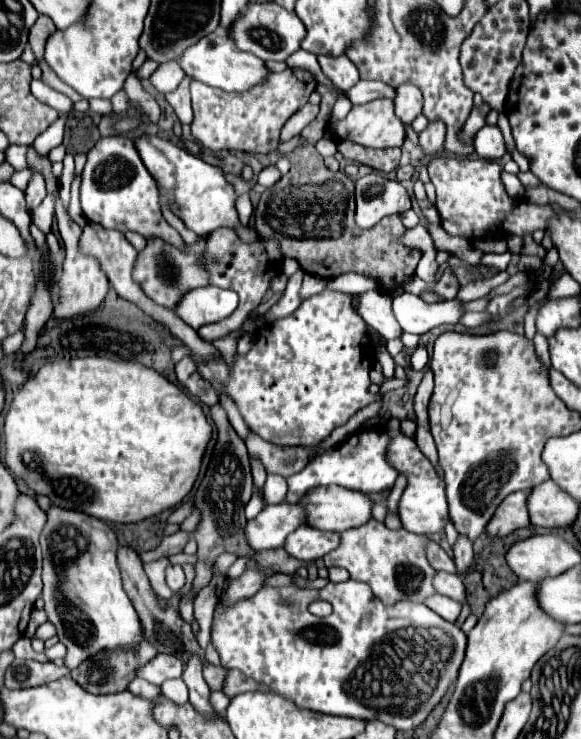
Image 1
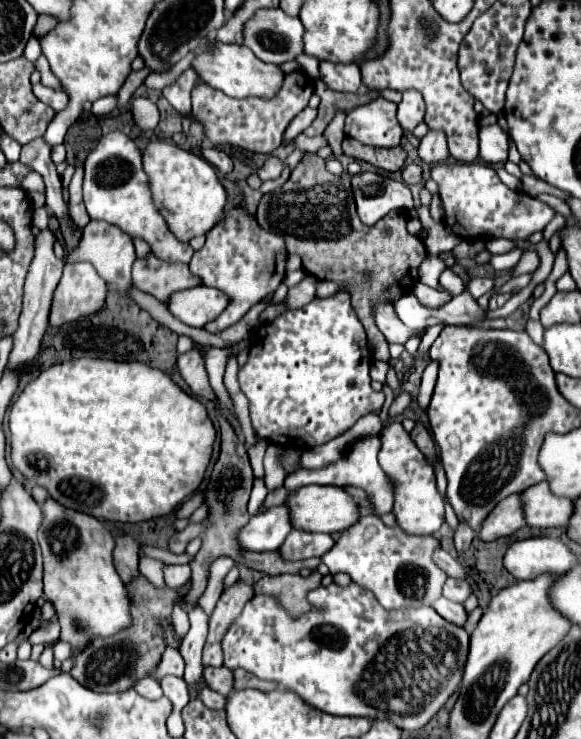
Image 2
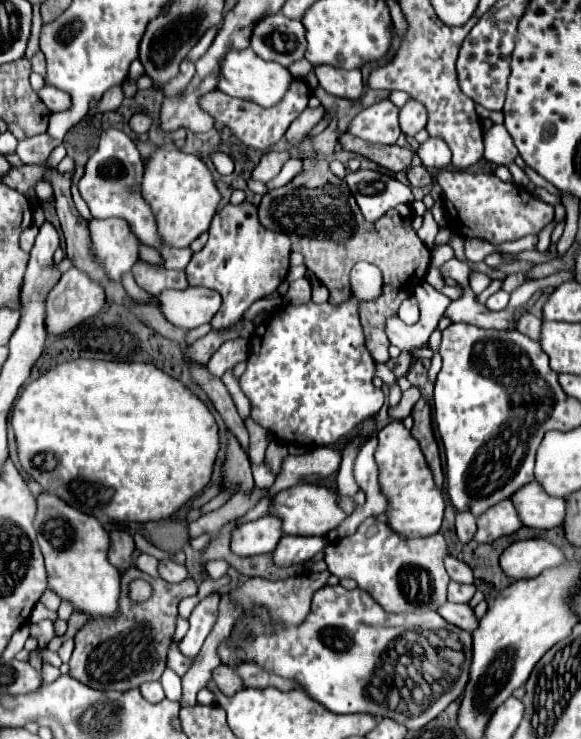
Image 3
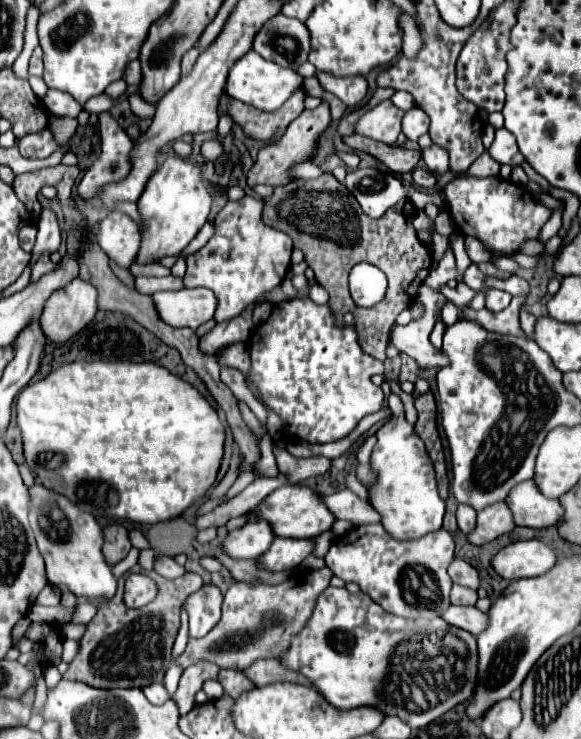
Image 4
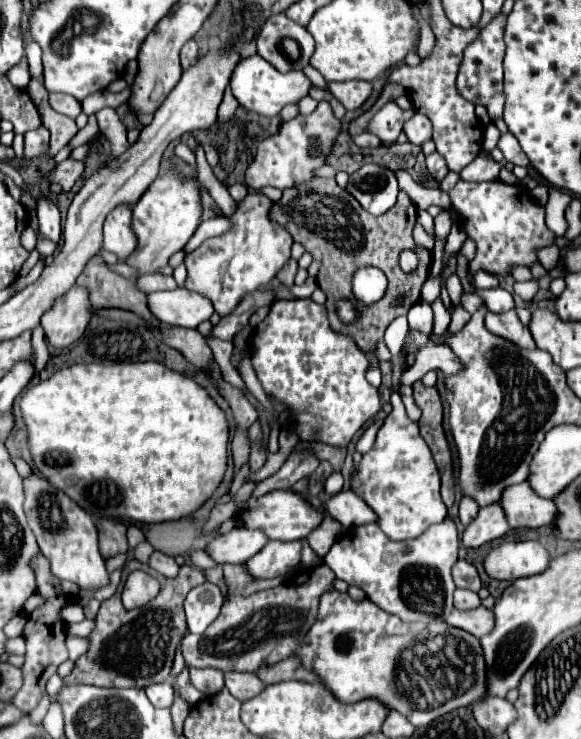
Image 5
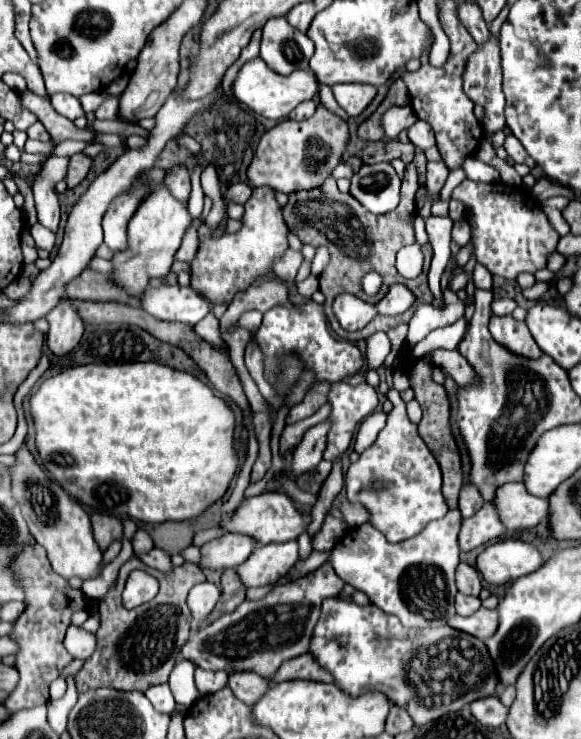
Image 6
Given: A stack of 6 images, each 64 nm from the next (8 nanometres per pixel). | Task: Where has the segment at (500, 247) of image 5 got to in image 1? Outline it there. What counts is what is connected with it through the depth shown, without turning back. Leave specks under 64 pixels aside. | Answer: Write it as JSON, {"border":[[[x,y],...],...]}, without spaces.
{"border":[[[436,156],[428,164],[428,176],[436,186],[436,208],[442,218],[442,228],[448,234],[466,240],[478,240],[486,234],[532,234],[544,230],[554,216],[550,206],[536,206],[524,198],[510,198],[500,180],[502,166],[482,158],[448,158]]]}

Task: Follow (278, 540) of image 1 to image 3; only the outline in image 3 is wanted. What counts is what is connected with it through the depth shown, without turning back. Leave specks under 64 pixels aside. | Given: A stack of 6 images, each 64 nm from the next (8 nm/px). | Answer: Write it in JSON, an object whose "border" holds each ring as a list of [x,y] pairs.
{"border":[[[262,516],[254,522],[236,526],[232,530],[230,548],[236,556],[256,556],[256,554],[268,554],[276,548],[278,540],[282,538],[280,520],[276,516]]]}

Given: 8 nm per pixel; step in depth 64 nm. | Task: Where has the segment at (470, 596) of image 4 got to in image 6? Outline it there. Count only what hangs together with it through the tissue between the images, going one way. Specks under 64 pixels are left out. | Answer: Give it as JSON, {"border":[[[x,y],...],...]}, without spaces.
{"border":[[[456,594],[456,612],[460,616],[472,616],[476,610],[480,608],[480,598],[470,598],[470,596],[464,596],[464,594]]]}

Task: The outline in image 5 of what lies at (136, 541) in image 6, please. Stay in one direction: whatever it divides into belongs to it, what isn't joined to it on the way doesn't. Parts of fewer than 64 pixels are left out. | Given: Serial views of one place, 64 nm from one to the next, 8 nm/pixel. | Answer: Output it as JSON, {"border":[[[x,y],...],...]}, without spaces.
{"border":[[[144,540],[144,542],[140,542],[134,550],[132,550],[132,554],[134,554],[134,558],[136,560],[140,560],[140,562],[148,562],[148,556],[154,552],[154,548],[150,546],[150,542],[148,540]]]}

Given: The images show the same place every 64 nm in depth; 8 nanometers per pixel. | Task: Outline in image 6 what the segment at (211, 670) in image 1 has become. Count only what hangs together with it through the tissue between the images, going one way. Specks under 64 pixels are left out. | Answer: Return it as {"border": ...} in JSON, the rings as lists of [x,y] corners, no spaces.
{"border":[[[236,672],[228,678],[228,684],[238,696],[238,700],[242,700],[248,706],[254,706],[270,688],[268,680],[256,676],[254,672]]]}

